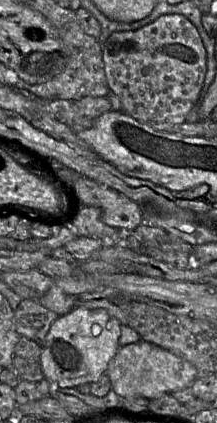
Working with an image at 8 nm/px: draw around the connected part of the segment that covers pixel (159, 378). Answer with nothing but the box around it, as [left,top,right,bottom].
[106,340,197,400]

